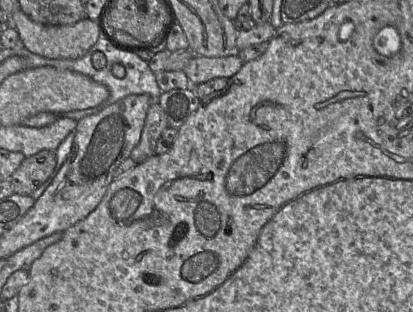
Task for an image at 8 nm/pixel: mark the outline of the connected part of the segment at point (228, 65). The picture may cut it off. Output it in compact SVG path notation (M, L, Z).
M195 55L185 65L183 71L188 77L190 86L197 86L214 78L234 76L243 66L237 55L223 57L203 57Z

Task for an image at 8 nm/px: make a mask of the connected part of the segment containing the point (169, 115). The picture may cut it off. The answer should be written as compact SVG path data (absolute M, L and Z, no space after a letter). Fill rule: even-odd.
M193 87L162 92L156 100L164 111L168 126L179 129L201 105Z

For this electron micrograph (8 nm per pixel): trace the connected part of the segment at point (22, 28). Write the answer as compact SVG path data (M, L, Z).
M20 8L10 15L10 25L18 31L20 41L28 51L49 59L77 59L83 56L101 35L99 24L87 17L70 25L51 26L34 22Z

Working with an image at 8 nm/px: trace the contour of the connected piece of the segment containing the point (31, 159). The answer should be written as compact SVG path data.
M41 150L25 157L9 179L14 193L30 196L51 178L56 164L56 153L52 150Z

